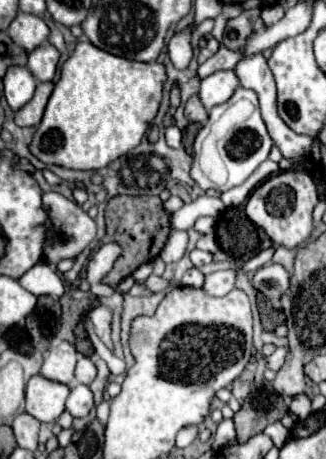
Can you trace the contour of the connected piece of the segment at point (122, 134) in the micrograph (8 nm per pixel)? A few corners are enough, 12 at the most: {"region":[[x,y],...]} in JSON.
{"region":[[79,41],[31,153],[97,171],[141,143],[167,69]]}

